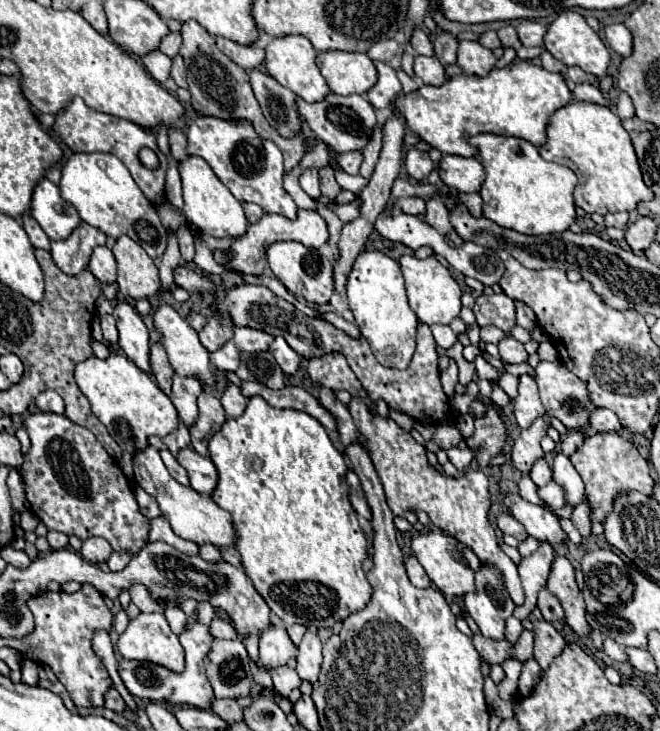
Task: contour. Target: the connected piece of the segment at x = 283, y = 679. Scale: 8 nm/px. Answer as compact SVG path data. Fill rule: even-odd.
M278 666L278 670L268 670L268 674L272 676L274 688L276 688L280 694L284 694L284 696L288 696L290 690L298 688L300 682L302 682L302 680L298 678L296 670L292 670L290 666Z

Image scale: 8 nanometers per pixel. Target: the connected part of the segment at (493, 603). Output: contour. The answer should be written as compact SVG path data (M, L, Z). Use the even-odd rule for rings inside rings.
M482 562L478 574L474 574L474 586L476 590L464 596L464 608L472 614L484 636L504 638L504 622L514 612L514 602L510 602L502 572Z

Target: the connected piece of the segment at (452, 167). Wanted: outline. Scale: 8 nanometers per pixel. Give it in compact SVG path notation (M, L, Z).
M442 156L438 164L440 180L458 192L478 192L484 180L484 168L478 158Z

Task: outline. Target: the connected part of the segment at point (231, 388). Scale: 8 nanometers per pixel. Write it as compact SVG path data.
M228 384L228 386L226 386L226 390L222 392L220 402L222 402L222 408L224 408L224 412L226 412L228 416L240 416L240 414L244 412L244 408L246 408L246 402L248 402L248 400L240 394L238 386Z

